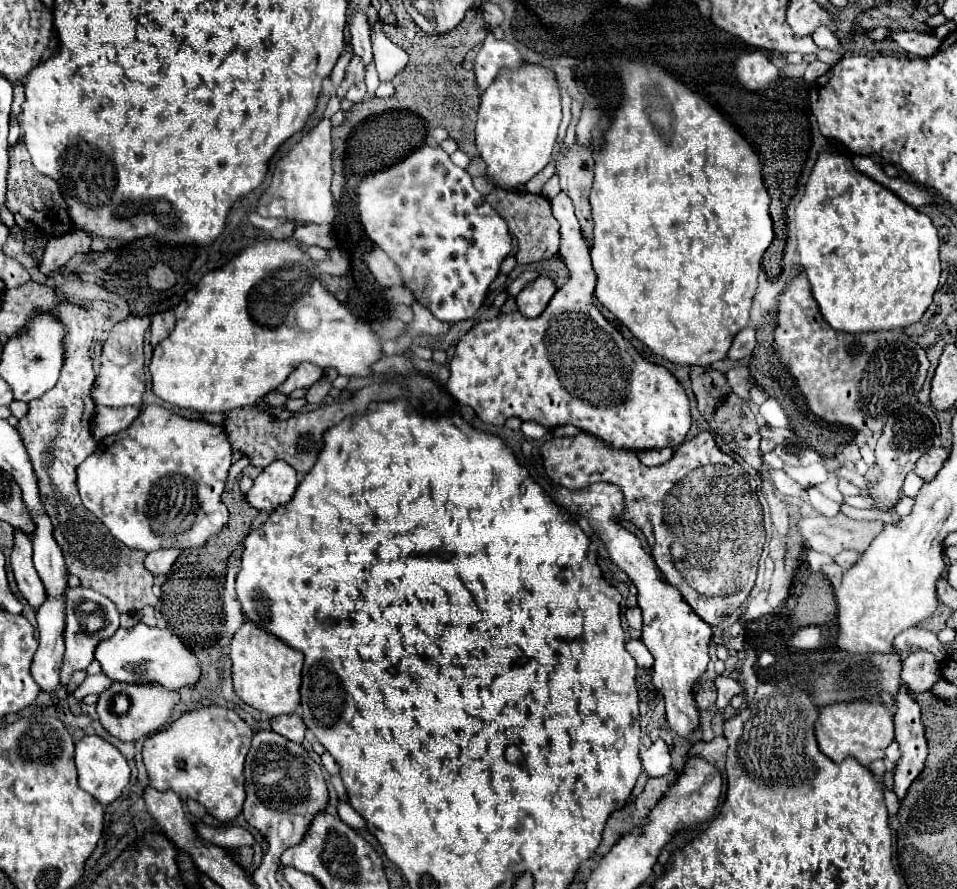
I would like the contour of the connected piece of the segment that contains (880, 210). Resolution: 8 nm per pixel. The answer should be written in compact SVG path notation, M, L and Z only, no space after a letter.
M823 152L807 180L805 194L795 208L801 266L811 282L813 298L825 322L839 332L879 332L919 322L933 302L939 284L939 236L925 214L905 204L883 184L857 172L849 156Z

